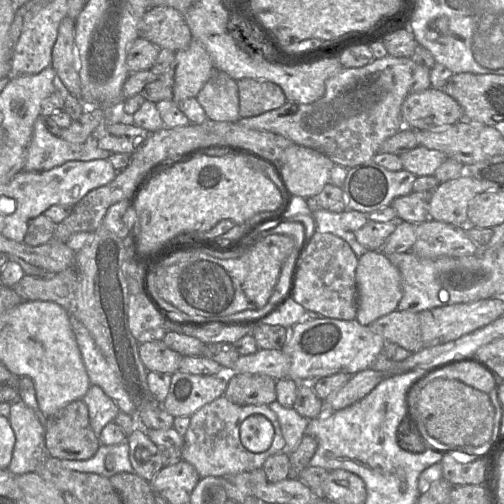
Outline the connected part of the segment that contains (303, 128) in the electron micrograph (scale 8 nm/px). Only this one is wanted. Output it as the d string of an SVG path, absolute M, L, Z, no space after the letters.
M387 55L362 67L343 67L327 79L324 95L313 103L286 101L277 109L240 118L238 123L282 135L325 154L335 164L352 168L372 160L382 143L404 127L401 105L408 95L431 87L430 71L411 58Z

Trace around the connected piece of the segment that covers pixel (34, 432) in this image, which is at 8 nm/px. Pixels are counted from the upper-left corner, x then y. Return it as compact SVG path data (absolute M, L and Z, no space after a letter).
M21 399L11 404L9 420L16 438L9 470L16 476L37 472L47 457L44 425Z

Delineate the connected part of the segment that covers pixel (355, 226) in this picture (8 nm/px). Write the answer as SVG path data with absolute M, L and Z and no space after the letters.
M325 209L313 212L316 230L321 233L331 233L346 241L355 255L360 258L368 250L356 239L355 233L368 221L368 214L356 210L345 210L340 213Z

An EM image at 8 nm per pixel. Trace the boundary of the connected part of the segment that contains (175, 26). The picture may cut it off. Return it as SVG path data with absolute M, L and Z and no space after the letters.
M169 6L147 10L139 23L139 37L174 52L188 48L194 39L182 14Z

